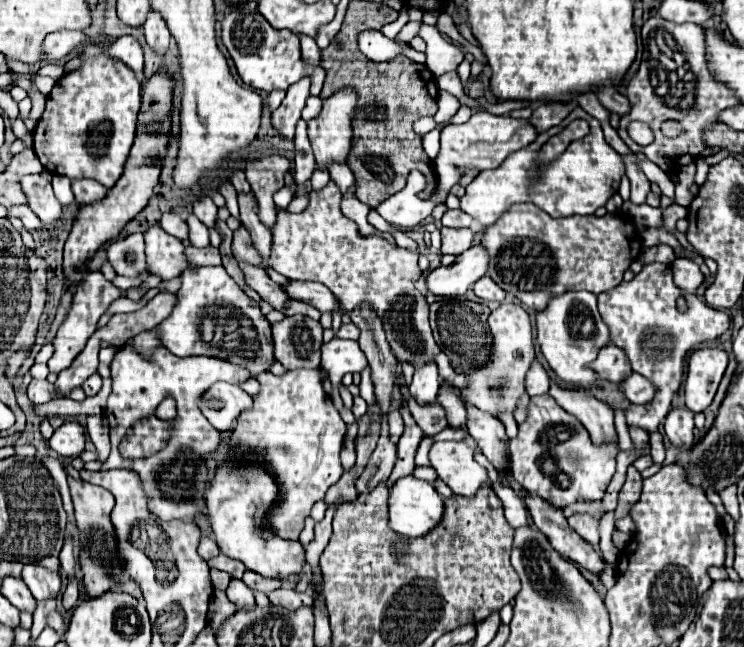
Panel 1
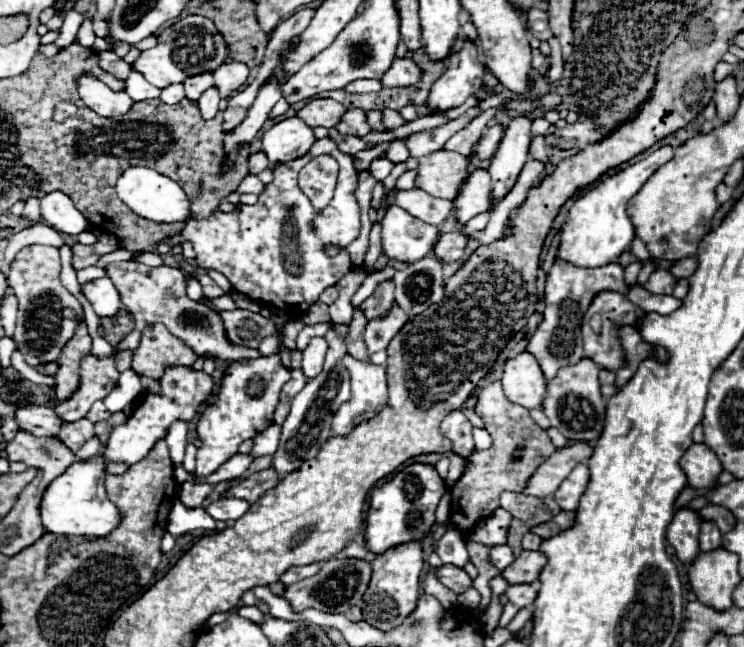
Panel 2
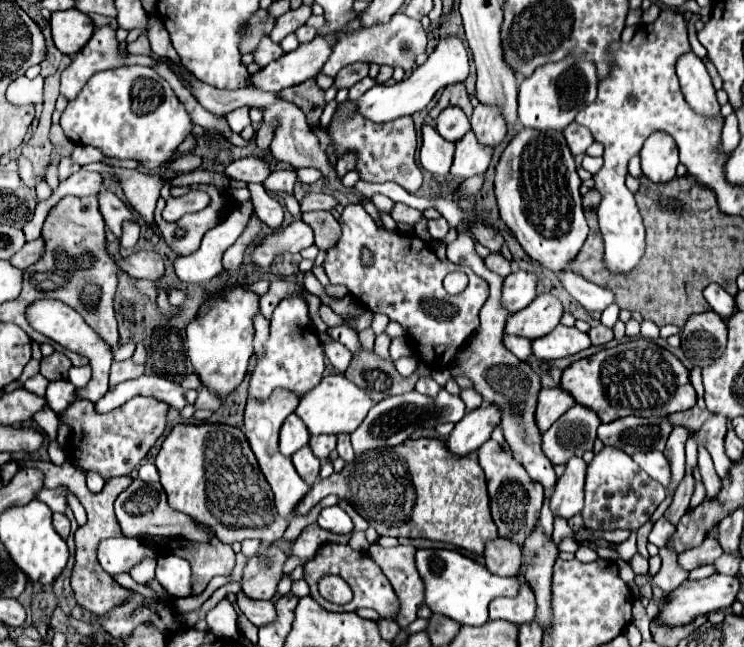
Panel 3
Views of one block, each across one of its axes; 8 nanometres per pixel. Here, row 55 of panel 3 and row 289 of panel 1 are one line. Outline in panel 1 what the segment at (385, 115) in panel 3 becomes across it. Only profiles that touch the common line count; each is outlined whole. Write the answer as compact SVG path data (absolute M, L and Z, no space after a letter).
M478 244L478 246L472 246L470 250L466 250L464 254L456 256L454 264L440 266L440 268L428 272L426 282L428 282L428 288L438 296L462 296L466 290L472 288L474 282L478 282L482 276L486 276L486 272L488 272L488 254L484 250L484 246Z

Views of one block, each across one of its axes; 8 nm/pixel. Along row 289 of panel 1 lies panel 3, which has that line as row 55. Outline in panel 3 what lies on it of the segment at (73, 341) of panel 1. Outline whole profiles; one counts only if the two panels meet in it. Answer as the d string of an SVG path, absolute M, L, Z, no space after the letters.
M108 26L98 28L94 36L88 40L88 44L80 50L80 54L74 56L72 64L62 72L60 94L66 100L74 100L94 72L108 70L110 66L120 66L120 64L146 64L146 60L152 62L152 58L148 56L122 58L118 54L118 42L114 38L114 30Z

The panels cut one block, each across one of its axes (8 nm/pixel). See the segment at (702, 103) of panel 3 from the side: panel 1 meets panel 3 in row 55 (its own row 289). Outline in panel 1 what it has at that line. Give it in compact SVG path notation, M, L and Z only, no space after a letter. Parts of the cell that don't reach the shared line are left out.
M676 258L672 264L672 274L674 274L674 282L676 286L680 286L682 290L694 294L696 288L702 284L704 274L700 272L700 266L688 258Z

